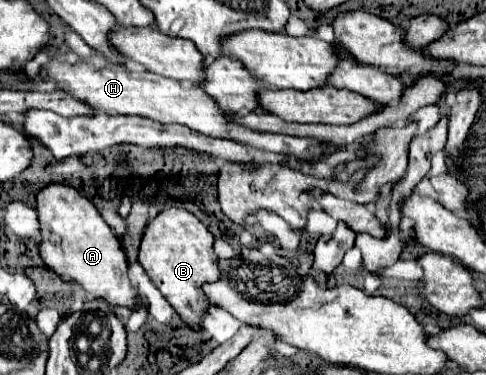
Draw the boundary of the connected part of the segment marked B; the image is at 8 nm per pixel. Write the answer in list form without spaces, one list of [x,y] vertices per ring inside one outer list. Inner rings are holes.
[[[165,208],[145,228],[139,246],[139,264],[181,320],[189,328],[201,330],[201,316],[213,306],[201,286],[221,278],[217,256],[213,252],[213,234],[185,208]]]

